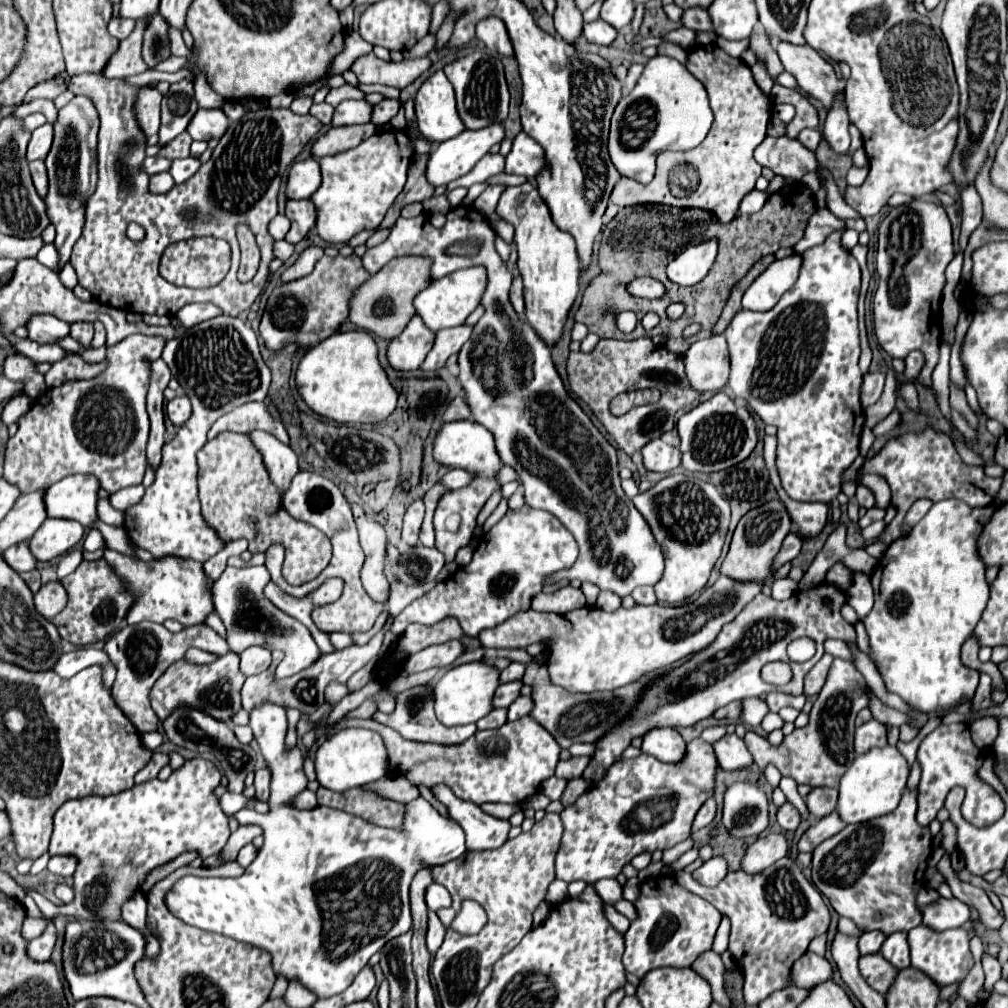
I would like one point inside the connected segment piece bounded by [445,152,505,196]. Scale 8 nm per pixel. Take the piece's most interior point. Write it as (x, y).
(491, 164)

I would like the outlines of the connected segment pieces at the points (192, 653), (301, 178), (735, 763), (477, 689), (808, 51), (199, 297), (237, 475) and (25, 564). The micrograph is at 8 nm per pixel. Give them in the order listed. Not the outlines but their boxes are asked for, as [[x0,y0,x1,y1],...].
[[185,648,217,664],[287,158,321,198],[713,734,753,770],[435,662,499,726],[777,42,845,108],[69,73,323,316],[199,432,331,584],[3,540,37,574]]

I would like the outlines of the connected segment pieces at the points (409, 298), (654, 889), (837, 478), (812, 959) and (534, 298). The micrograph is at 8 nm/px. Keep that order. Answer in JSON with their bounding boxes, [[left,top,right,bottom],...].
[[349,256,431,340],[623,878,719,978],[725,232,865,504],[789,952,833,990],[495,182,579,346]]

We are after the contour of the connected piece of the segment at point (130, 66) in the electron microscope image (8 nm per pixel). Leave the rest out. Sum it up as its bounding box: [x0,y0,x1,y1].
[103,16,151,78]

